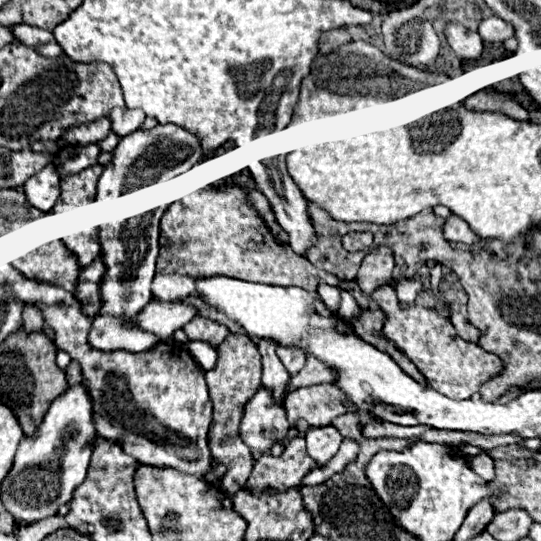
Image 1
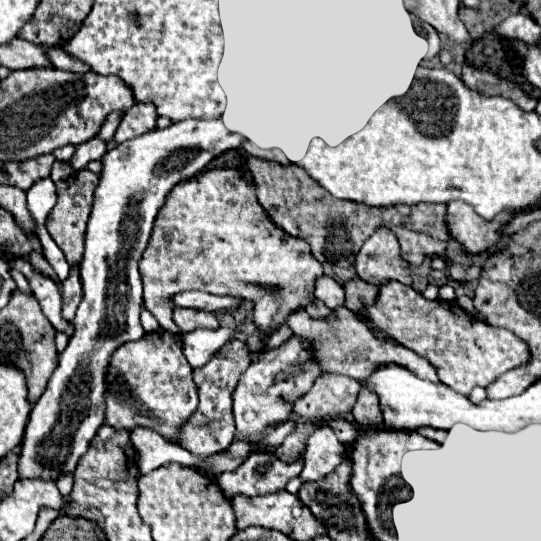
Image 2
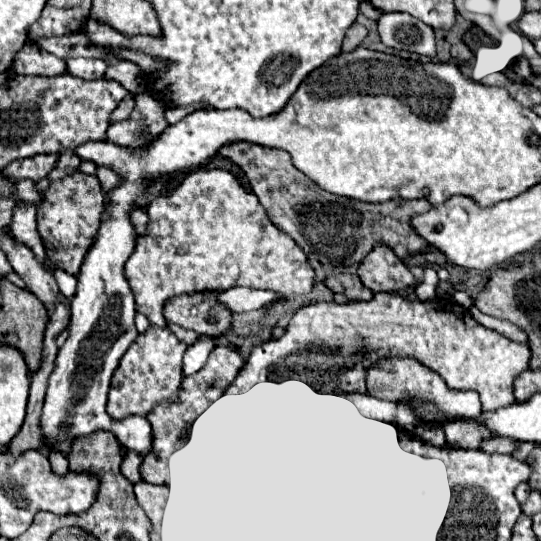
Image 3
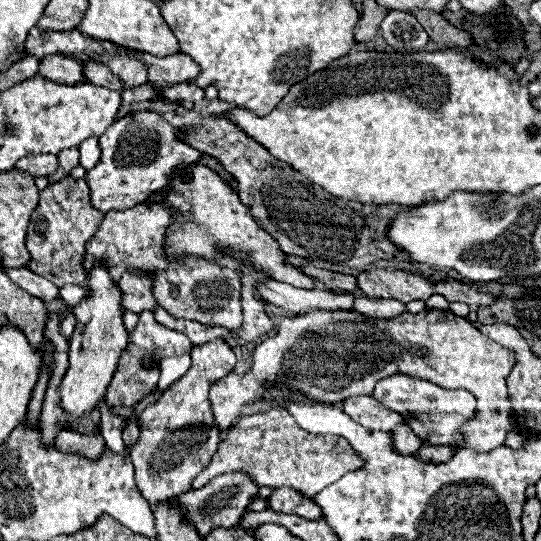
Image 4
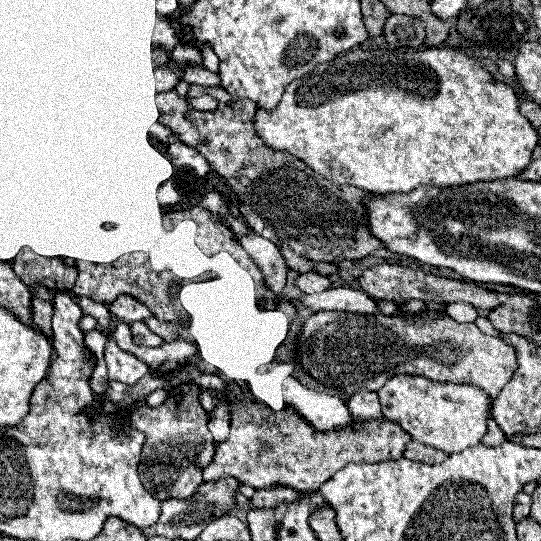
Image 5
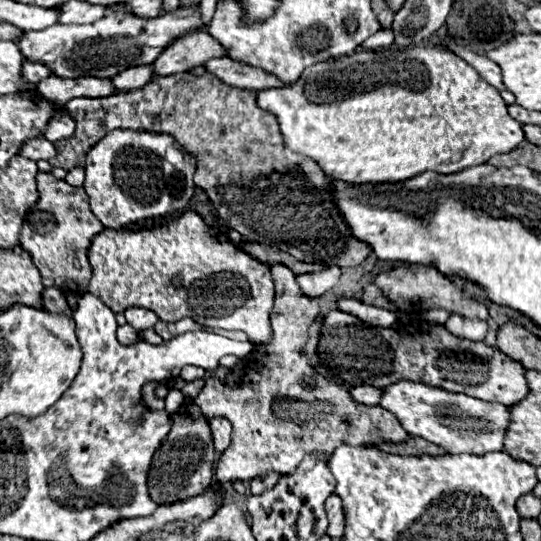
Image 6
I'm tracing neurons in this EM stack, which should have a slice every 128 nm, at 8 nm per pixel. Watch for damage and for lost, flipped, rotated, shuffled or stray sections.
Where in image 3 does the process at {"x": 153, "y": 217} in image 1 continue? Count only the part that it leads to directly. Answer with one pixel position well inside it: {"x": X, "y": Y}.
{"x": 346, "y": 127}

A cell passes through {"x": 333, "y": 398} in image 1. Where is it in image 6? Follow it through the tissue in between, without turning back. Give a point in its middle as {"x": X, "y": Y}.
{"x": 368, "y": 396}

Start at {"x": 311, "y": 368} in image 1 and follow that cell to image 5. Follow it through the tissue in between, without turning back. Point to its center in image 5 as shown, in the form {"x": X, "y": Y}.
{"x": 453, "y": 417}

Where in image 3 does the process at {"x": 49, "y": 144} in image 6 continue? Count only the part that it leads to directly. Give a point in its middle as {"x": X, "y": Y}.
{"x": 36, "y": 168}

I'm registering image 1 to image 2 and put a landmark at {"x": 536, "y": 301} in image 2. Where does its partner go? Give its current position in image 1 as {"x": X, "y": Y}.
{"x": 523, "y": 321}

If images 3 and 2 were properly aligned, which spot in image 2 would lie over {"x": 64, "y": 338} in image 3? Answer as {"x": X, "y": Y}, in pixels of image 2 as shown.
{"x": 64, "y": 338}

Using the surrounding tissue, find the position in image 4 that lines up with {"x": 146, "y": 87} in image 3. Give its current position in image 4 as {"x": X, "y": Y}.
{"x": 146, "y": 88}

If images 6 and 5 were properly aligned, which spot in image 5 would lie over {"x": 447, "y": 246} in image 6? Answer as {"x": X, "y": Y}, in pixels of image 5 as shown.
{"x": 448, "y": 252}

